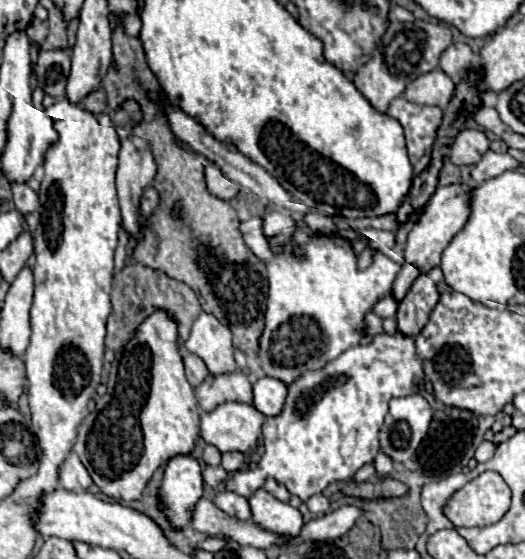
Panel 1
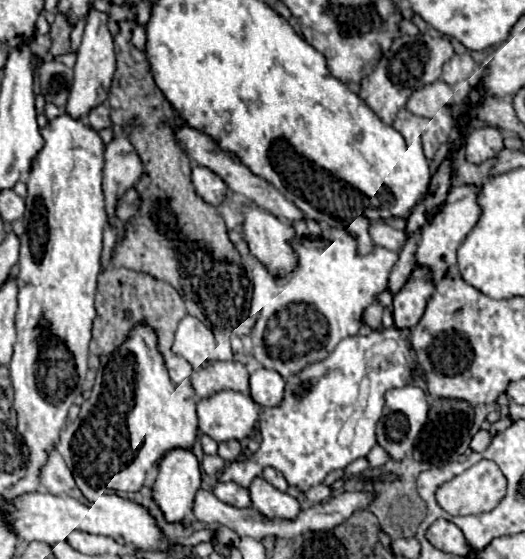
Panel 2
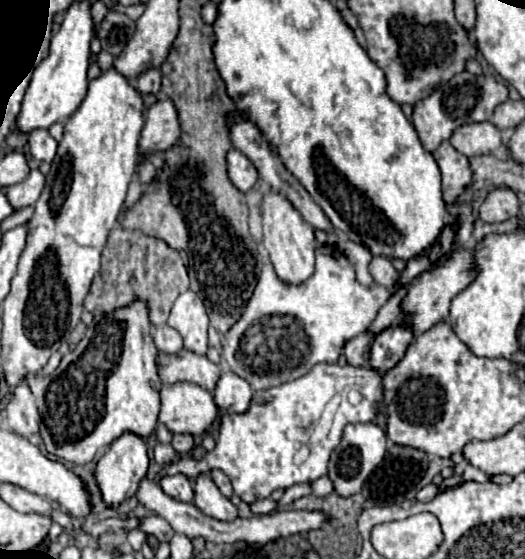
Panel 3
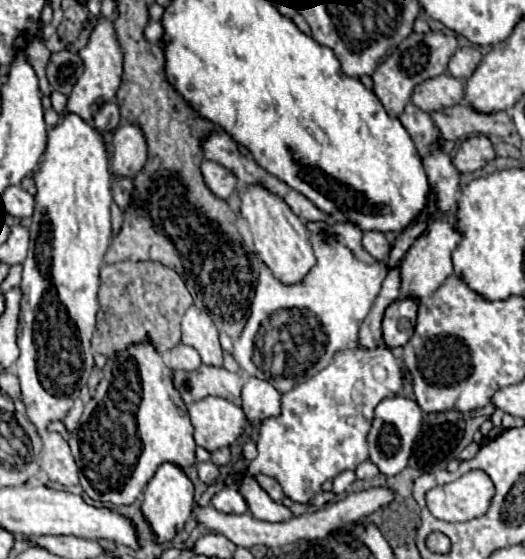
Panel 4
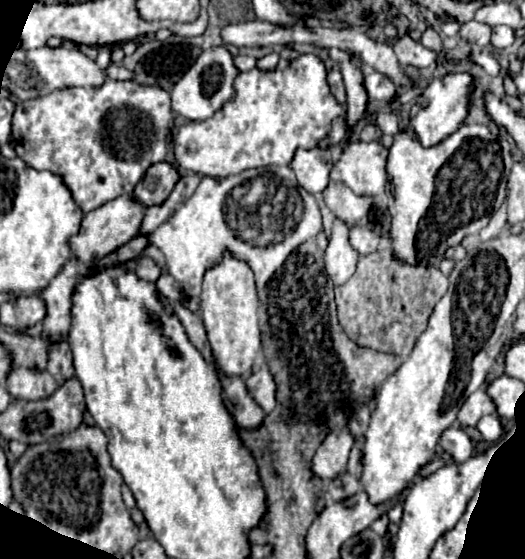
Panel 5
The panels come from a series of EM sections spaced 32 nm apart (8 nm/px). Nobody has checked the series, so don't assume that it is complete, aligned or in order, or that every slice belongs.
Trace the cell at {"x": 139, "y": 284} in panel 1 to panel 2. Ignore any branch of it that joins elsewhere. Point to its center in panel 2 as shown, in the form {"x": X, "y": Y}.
{"x": 124, "y": 297}

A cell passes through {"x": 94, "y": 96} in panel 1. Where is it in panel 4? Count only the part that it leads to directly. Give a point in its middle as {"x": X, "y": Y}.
{"x": 108, "y": 118}

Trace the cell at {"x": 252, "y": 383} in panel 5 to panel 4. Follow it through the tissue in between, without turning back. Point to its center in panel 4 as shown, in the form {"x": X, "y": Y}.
{"x": 221, "y": 181}

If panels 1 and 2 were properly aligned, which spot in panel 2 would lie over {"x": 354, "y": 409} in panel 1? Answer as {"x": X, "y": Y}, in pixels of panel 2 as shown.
{"x": 351, "y": 398}

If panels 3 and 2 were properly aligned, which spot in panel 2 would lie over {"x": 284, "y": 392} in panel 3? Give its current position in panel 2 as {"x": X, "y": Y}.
{"x": 316, "y": 377}

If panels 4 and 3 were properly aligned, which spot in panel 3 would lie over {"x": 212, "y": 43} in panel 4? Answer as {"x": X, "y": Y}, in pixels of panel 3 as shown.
{"x": 268, "y": 38}

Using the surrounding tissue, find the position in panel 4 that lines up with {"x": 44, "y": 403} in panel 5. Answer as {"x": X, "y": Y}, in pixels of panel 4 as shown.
{"x": 415, "y": 80}

